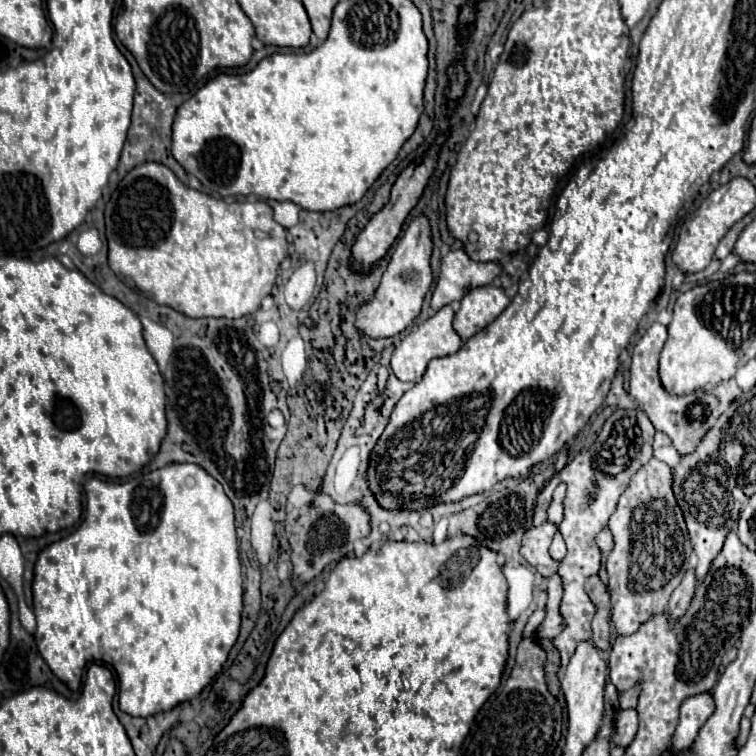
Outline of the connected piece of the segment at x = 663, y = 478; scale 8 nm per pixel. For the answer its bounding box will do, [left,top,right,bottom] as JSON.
[607,457,693,635]

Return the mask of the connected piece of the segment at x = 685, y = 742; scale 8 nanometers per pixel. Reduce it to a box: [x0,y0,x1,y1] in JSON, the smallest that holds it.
[673,693,715,753]

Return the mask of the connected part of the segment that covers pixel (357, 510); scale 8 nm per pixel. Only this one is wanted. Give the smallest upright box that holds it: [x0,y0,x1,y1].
[287,485,371,583]

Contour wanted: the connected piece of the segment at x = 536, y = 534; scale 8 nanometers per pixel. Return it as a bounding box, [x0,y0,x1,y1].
[521,521,559,577]

